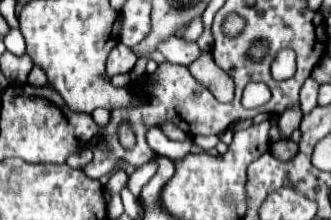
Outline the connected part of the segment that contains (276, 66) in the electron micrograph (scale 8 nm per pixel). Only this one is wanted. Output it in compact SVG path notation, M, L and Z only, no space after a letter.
M281 50L270 68L274 80L288 80L296 72L296 56L292 50Z

